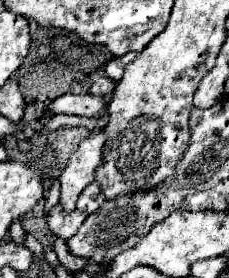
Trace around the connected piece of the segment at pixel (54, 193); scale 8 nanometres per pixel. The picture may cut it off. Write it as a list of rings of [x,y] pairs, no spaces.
[[[52,178],[52,185],[49,190],[49,195],[46,200],[44,215],[45,217],[48,215],[48,212],[59,202],[60,198],[60,182],[58,182],[58,178]]]

